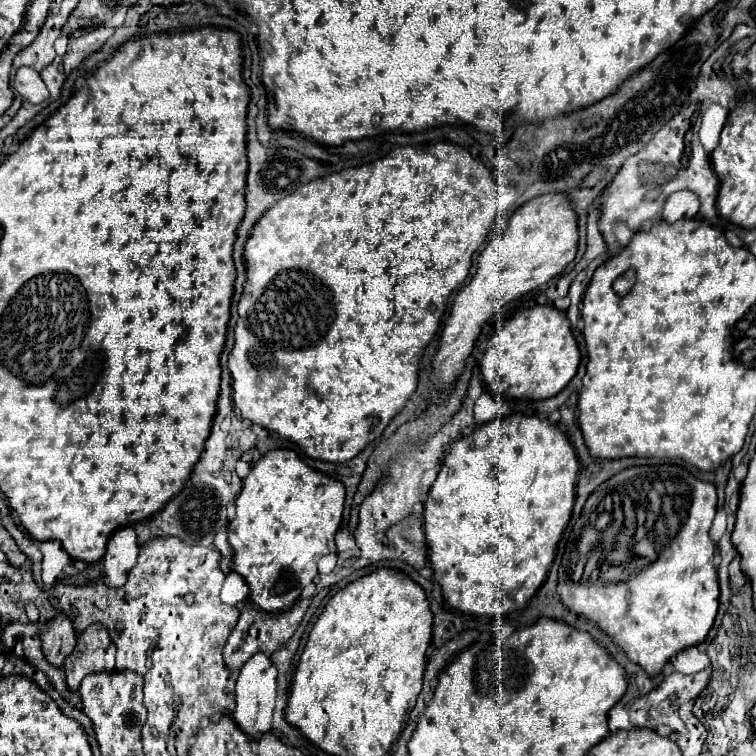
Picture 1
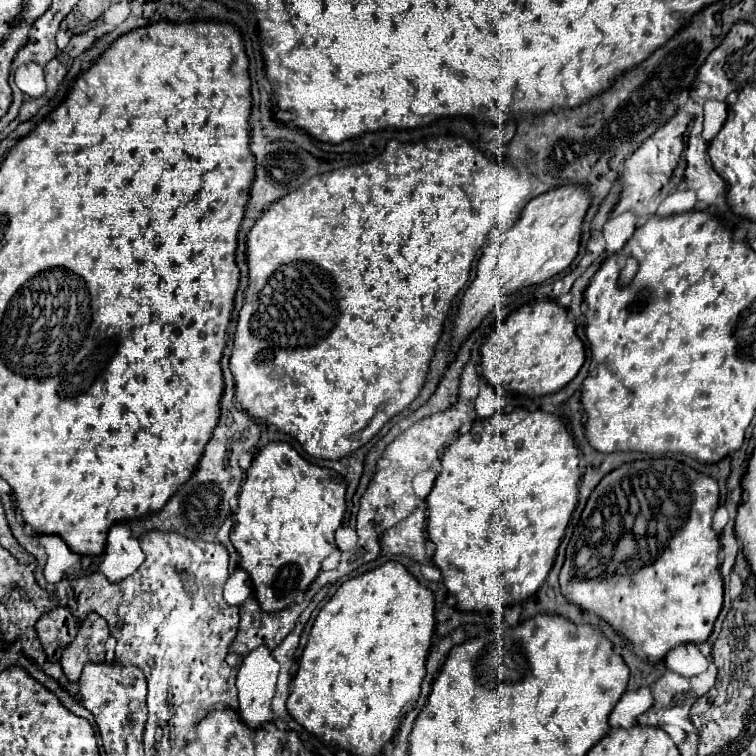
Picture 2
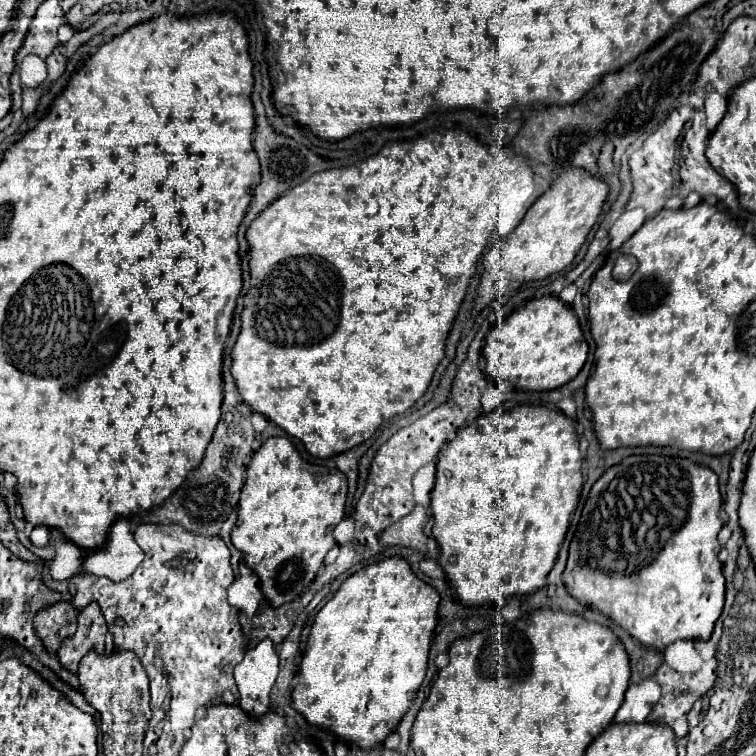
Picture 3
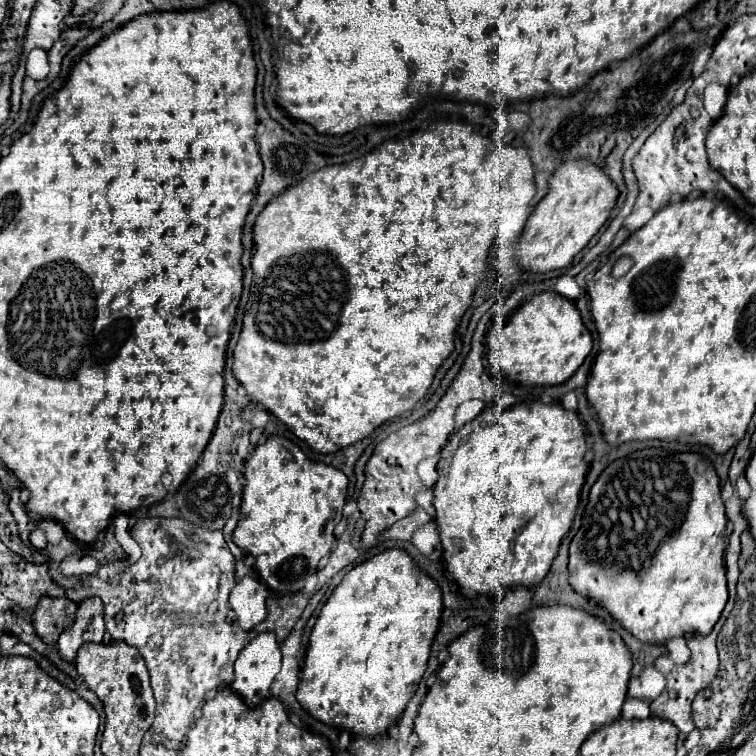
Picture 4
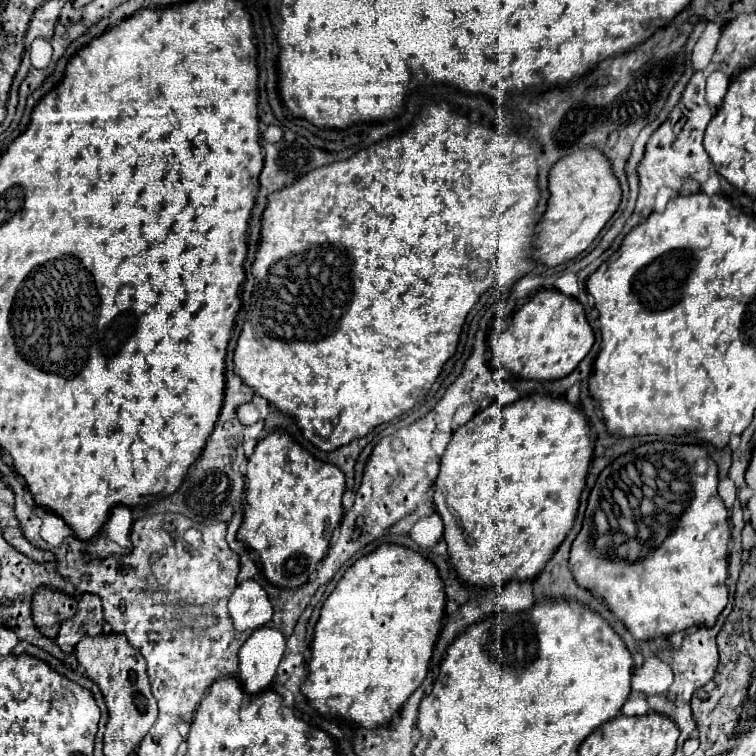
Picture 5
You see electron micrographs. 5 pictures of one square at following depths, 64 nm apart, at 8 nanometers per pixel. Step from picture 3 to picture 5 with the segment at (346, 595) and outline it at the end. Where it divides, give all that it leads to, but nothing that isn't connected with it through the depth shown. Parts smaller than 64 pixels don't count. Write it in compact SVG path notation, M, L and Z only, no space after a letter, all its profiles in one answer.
M382 544L358 558L344 572L320 610L308 662L310 674L302 686L304 696L322 716L340 716L368 730L388 724L426 678L428 660L442 626L444 606L446 594L438 568L420 552L400 544Z

